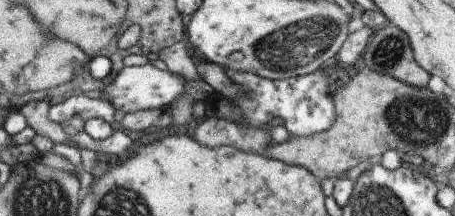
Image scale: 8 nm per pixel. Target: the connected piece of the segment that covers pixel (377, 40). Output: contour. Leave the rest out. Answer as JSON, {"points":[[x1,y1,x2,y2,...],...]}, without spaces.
{"points":[[392,24,371,34,359,61,364,69,389,75,415,89,425,88,430,78,414,61,405,33]]}

